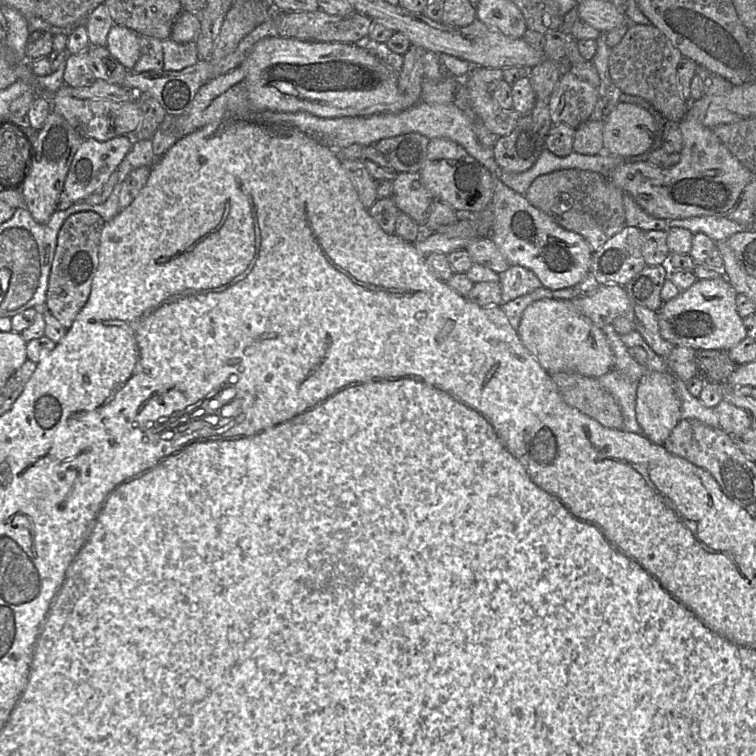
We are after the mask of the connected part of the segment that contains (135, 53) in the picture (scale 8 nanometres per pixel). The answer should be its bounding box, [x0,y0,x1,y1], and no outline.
[107,25,140,70]

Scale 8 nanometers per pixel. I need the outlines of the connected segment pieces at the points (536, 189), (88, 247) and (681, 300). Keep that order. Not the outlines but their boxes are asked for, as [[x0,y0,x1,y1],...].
[[523,169,626,251],[45,211,105,329],[657,275,747,351]]

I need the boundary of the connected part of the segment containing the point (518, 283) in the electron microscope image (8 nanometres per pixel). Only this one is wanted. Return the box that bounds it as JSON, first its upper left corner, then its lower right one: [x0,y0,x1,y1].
[499,265,542,303]

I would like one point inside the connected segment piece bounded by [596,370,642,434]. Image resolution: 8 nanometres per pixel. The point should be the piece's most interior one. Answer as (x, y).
(624, 391)

